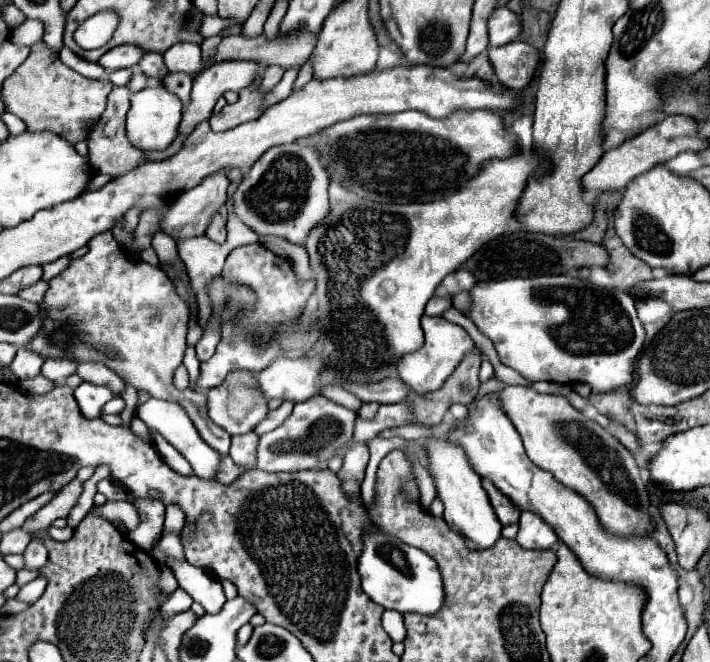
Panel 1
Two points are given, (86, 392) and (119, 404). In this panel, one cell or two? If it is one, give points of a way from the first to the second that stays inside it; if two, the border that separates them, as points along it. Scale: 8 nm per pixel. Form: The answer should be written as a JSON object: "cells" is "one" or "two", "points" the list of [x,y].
{"cells":"two","points":[[100,416],[103,405],[105,405],[107,401],[113,399],[114,396]]}

